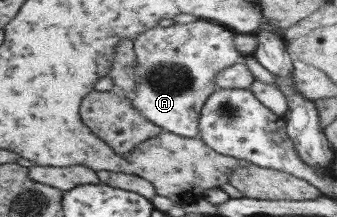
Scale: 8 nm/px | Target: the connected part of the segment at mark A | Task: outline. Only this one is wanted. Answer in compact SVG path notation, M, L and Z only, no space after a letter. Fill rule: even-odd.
M208 20L187 24L154 26L136 35L132 40L136 84L127 98L144 119L162 131L185 138L198 136L198 116L204 100L216 89L214 75L242 60L234 47L236 33Z

